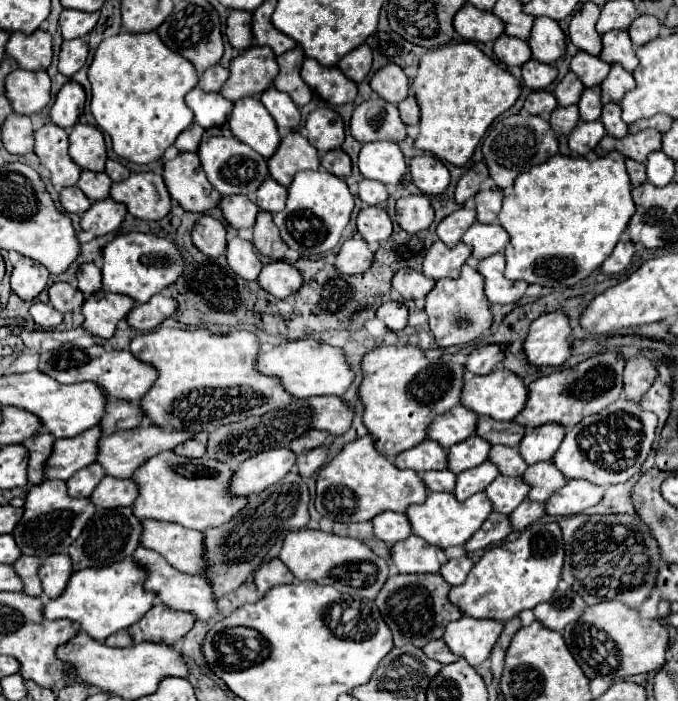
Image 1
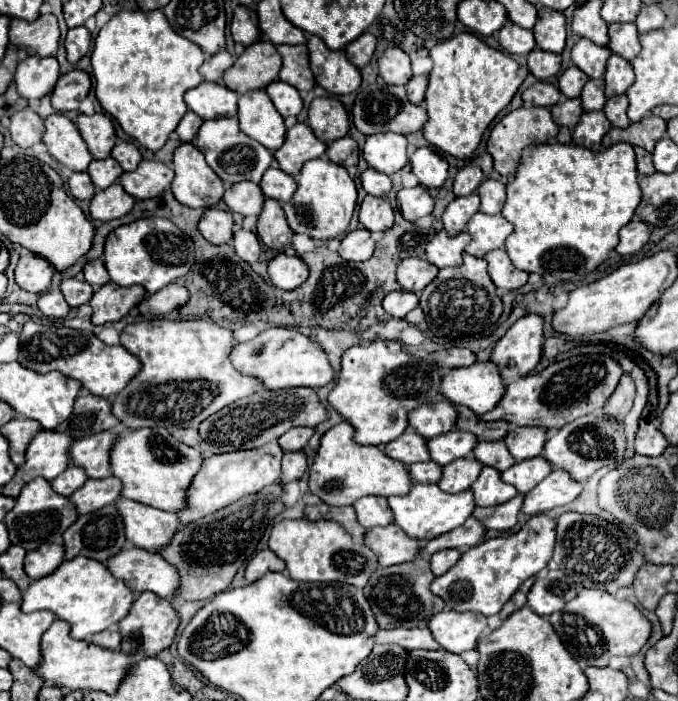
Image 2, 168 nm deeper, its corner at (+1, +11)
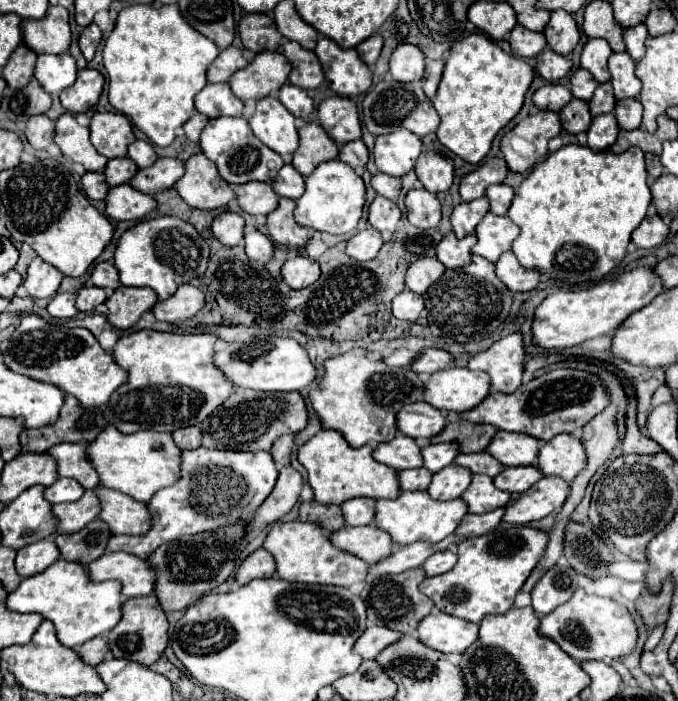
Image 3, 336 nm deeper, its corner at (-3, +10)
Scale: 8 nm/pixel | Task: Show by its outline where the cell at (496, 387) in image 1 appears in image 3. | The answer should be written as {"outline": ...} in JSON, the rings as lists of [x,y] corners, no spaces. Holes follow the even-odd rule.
{"outline":[[[459,367],[437,371],[425,383],[425,401],[441,411],[465,413],[481,405],[489,393],[489,375]]]}

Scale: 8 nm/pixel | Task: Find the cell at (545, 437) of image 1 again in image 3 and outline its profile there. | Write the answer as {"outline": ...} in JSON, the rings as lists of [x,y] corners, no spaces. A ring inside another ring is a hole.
{"outline":[[[497,433],[489,443],[487,451],[503,465],[531,465],[537,457],[539,441],[523,433]]]}

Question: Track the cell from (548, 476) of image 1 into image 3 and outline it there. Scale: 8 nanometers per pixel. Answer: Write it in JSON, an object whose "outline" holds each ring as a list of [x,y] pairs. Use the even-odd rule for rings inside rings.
{"outline":[[[507,467],[505,473],[499,473],[495,477],[495,485],[503,491],[511,491],[511,493],[521,493],[525,489],[529,489],[529,485],[535,485],[539,479],[543,477],[543,473],[535,467]]]}

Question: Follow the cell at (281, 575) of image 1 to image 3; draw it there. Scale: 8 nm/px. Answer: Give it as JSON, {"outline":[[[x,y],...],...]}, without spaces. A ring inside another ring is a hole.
{"outline":[[[257,549],[255,553],[251,553],[237,569],[237,583],[245,585],[253,579],[265,579],[265,577],[273,577],[275,575],[275,561],[273,555],[265,549]]]}

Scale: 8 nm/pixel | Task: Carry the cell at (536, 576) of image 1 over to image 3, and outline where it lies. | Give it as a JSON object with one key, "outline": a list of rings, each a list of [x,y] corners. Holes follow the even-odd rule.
{"outline":[[[527,525],[497,529],[475,539],[467,537],[459,543],[457,565],[443,575],[425,579],[421,583],[421,593],[425,593],[443,613],[461,617],[465,621],[479,623],[485,615],[503,615],[511,609],[517,591],[541,561],[545,541],[549,541],[547,531]]]}

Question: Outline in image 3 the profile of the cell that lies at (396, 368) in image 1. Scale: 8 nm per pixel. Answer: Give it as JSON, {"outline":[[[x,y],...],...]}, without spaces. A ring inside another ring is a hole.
{"outline":[[[351,349],[343,355],[327,359],[323,381],[315,391],[311,391],[311,403],[317,415],[321,417],[323,427],[343,433],[343,437],[351,447],[363,447],[363,445],[377,447],[379,443],[391,441],[397,435],[397,419],[395,419],[397,411],[403,405],[423,401],[423,393],[425,393],[425,381],[413,369],[389,367],[383,359],[369,359],[367,355],[369,355],[367,349]]]}

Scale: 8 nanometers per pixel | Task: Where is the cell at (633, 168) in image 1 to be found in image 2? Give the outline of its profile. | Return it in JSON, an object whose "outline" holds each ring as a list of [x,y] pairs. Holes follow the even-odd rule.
{"outline":[[[635,148],[635,154],[637,154],[639,174],[653,174],[655,168],[653,168],[653,162],[651,162],[651,154],[645,152],[643,148]]]}

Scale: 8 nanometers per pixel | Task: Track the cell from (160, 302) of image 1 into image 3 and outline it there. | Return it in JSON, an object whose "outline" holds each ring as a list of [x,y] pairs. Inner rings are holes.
{"outline":[[[185,283],[185,285],[177,287],[173,297],[169,297],[165,301],[157,301],[157,305],[151,311],[159,321],[177,323],[181,319],[193,317],[203,305],[205,305],[205,297],[203,297],[201,289],[197,289],[191,283]]]}

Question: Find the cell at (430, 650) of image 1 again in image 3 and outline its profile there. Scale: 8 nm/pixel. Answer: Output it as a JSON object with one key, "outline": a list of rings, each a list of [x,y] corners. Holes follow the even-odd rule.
{"outline":[[[369,627],[355,643],[355,653],[359,653],[363,659],[375,659],[377,653],[381,653],[381,649],[385,649],[387,645],[397,643],[397,639],[401,639],[403,633],[397,633],[393,629],[385,629],[385,627]]]}

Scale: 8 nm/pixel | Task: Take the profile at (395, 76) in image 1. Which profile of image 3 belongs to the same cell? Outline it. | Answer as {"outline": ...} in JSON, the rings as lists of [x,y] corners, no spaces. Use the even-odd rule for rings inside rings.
{"outline":[[[399,45],[389,61],[391,75],[395,81],[409,83],[409,81],[419,81],[425,71],[425,59],[419,47],[415,45]]]}

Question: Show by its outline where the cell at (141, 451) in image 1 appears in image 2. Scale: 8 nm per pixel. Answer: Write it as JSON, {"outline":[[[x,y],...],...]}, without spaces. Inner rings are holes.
{"outline":[[[101,432],[85,440],[75,440],[69,448],[69,464],[85,470],[87,478],[99,480],[111,476],[109,472],[109,452],[115,442],[113,432]]]}

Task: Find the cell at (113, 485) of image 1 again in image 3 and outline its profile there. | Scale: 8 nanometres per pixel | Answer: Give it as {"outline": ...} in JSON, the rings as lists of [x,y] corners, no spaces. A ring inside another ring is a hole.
{"outline":[[[95,489],[83,493],[79,501],[53,505],[53,513],[59,519],[59,533],[77,533],[89,521],[97,519],[101,513],[101,501]]]}

